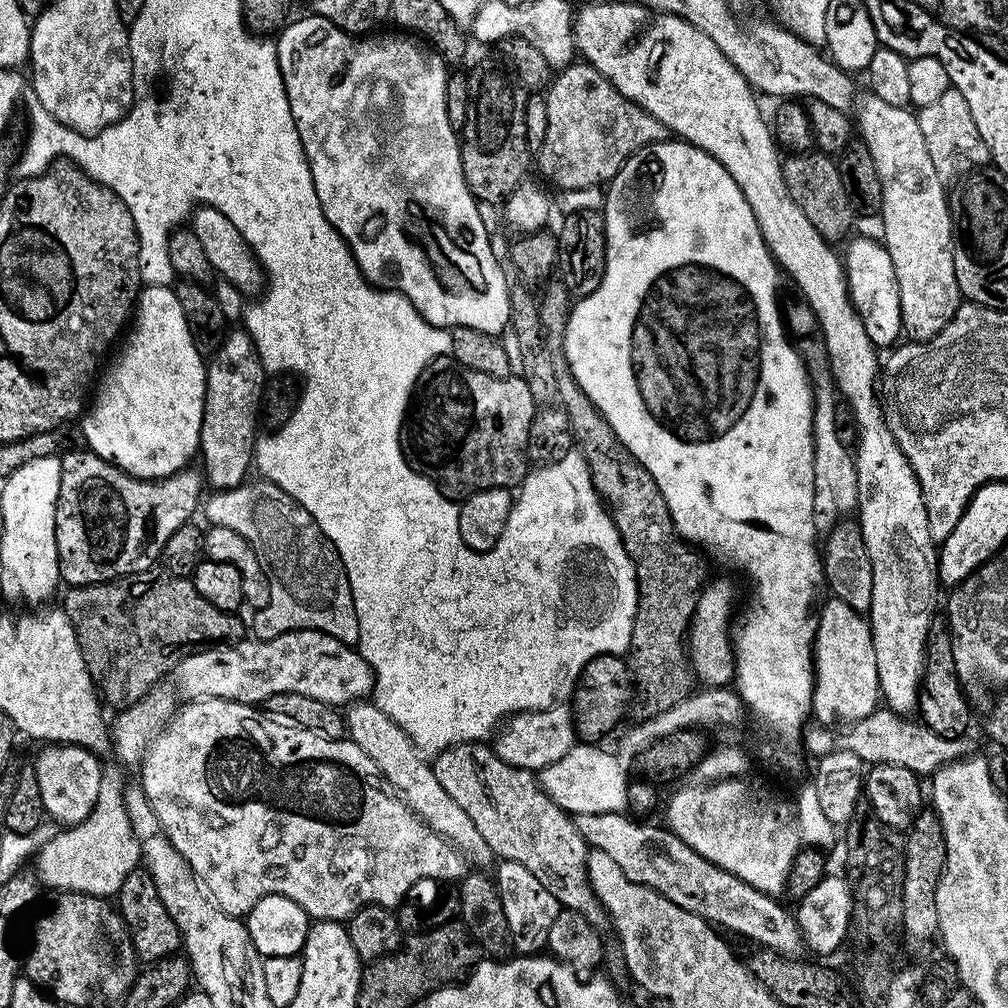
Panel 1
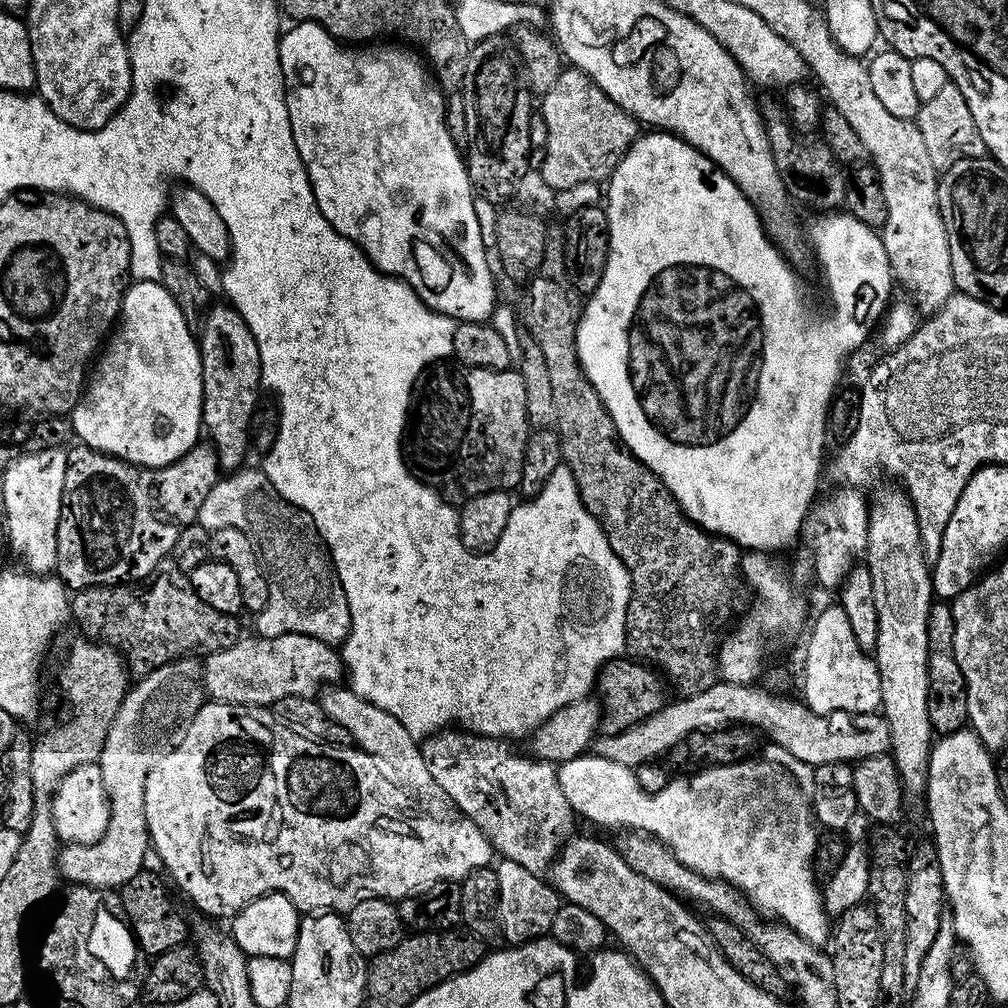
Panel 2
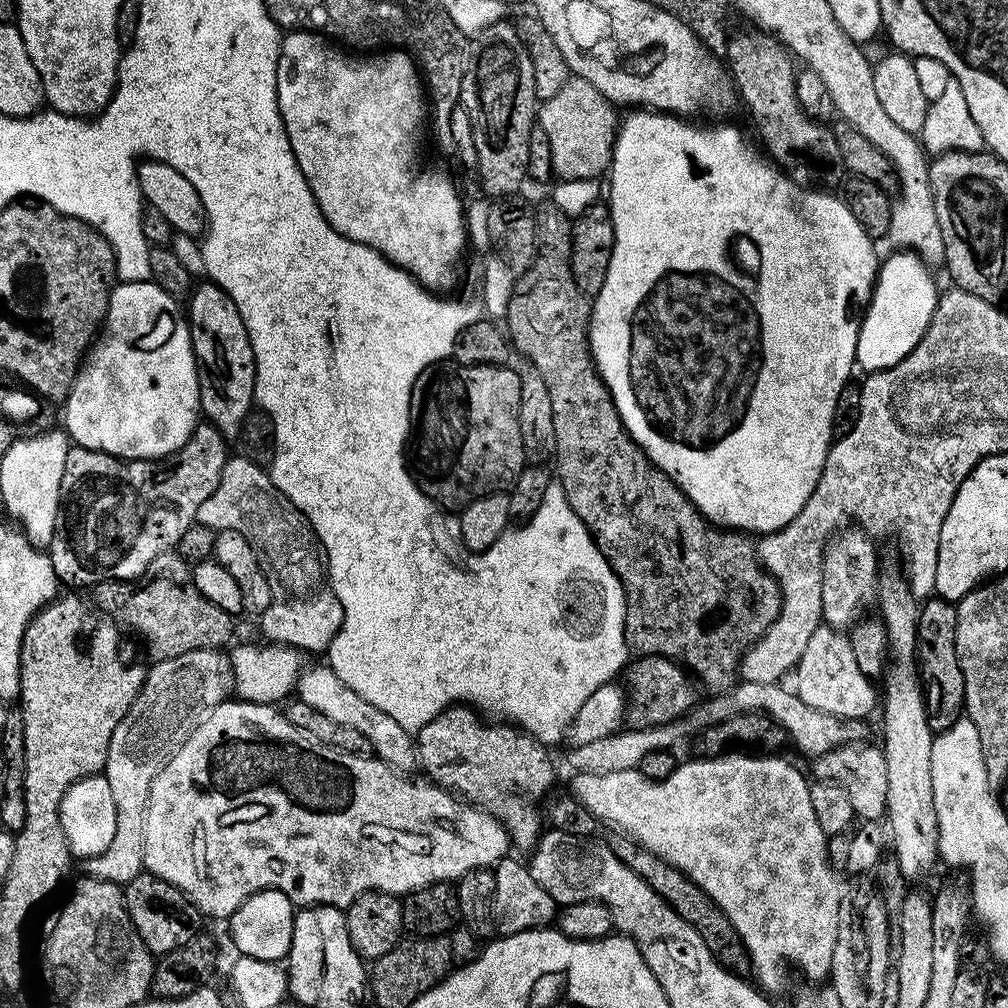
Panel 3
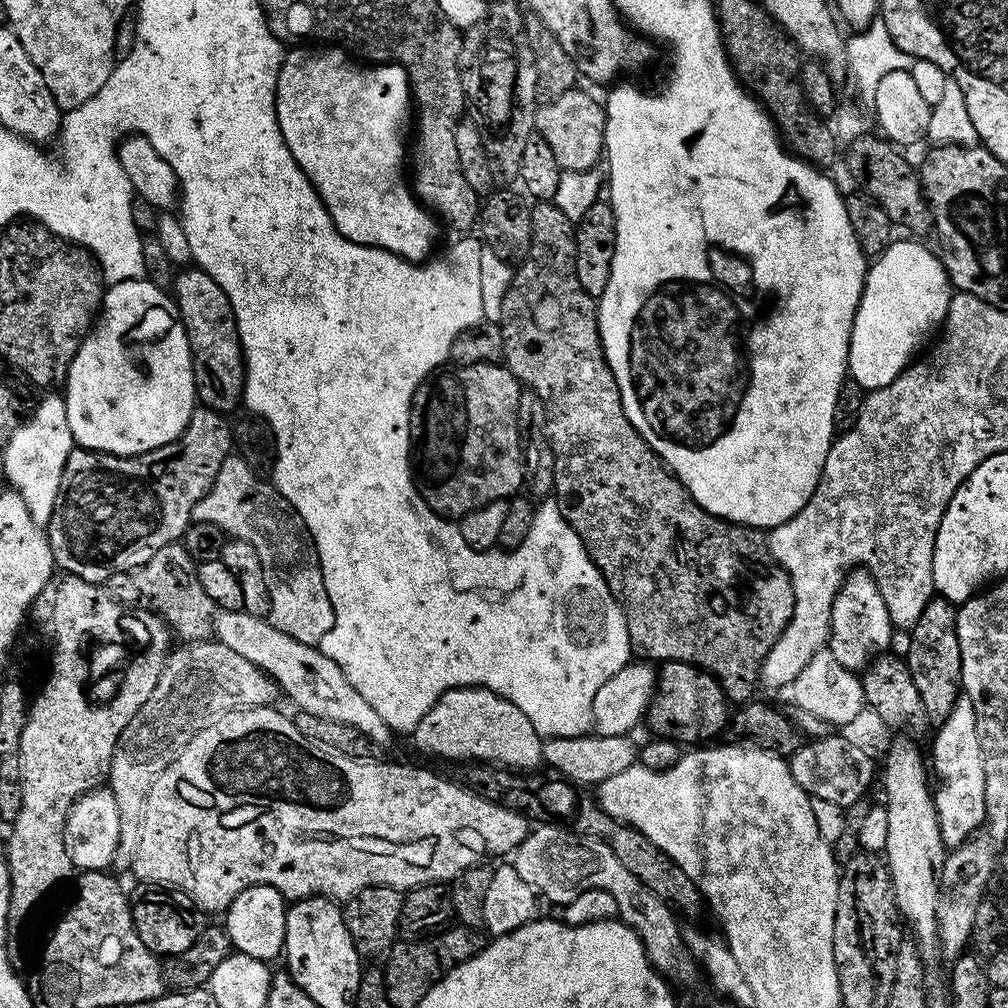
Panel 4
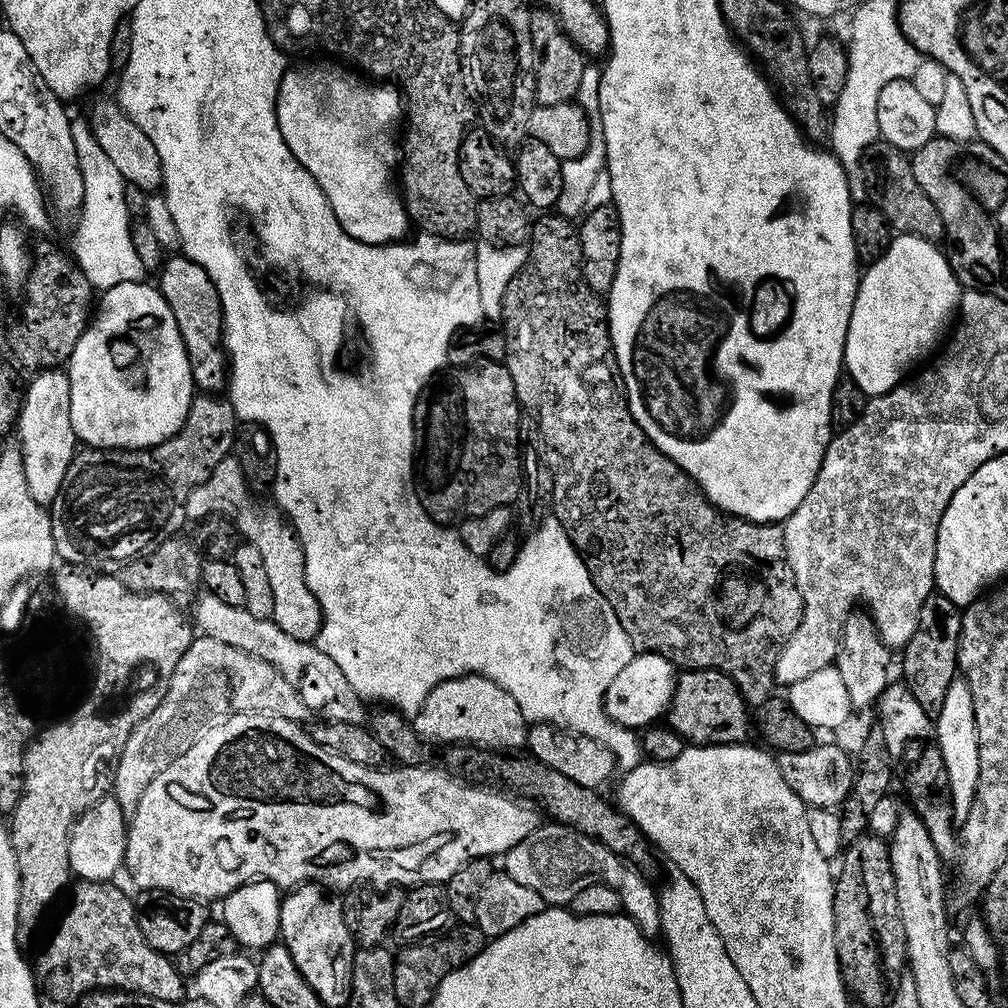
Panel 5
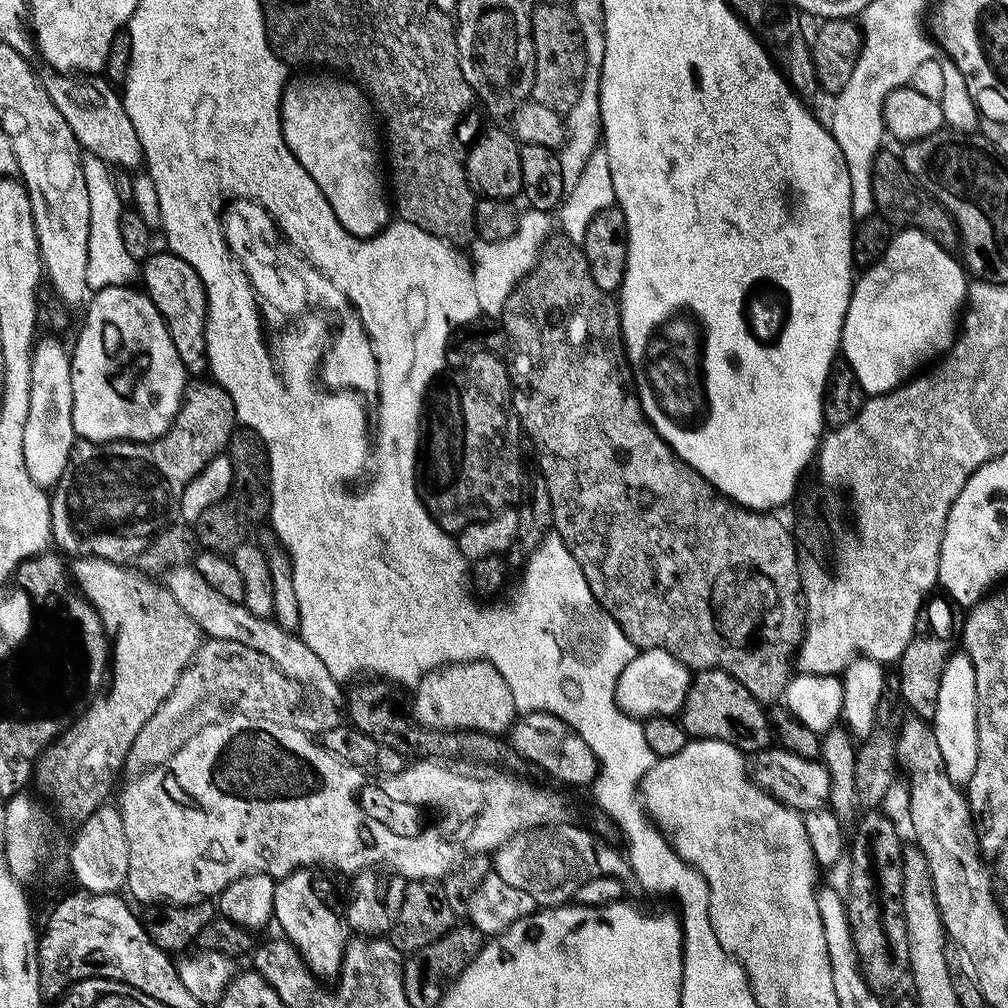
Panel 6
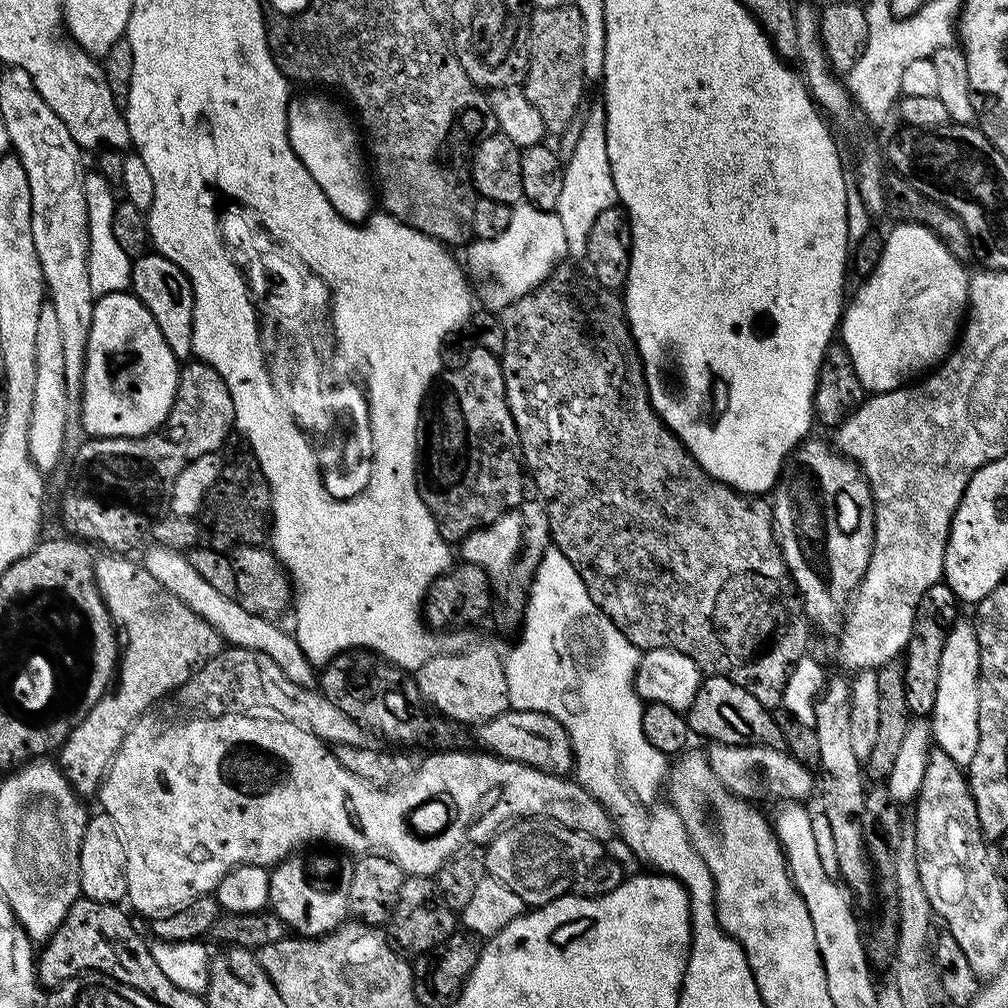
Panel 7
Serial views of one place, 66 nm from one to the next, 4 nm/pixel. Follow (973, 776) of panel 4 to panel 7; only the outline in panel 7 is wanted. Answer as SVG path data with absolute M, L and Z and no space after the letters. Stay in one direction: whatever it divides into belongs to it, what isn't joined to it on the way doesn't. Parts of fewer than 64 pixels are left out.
M975 623L951 625L946 646L942 646L942 666L938 670L938 698L930 717L932 738L937 749L944 751L959 766L967 766L978 750L978 682L980 681L980 651Z

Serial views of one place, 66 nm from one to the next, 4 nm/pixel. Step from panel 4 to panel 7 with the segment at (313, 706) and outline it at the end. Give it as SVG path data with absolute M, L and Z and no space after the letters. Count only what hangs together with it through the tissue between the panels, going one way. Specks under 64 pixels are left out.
M153 543L151 547L152 549L142 556L144 568L150 570L150 574L154 574L154 579L162 582L162 586L166 586L166 590L170 590L174 598L182 598L182 602L186 602L186 606L190 606L194 614L210 622L210 626L214 626L214 630L220 635L221 641L227 642L234 648L258 650L266 654L266 658L274 658L274 662L282 666L282 674L286 674L290 682L300 684L303 688L313 687L314 666L306 658L306 654L302 654L295 635L291 631L283 632L276 625L279 623L273 622L267 616L250 614L250 610L242 607L239 600L222 594L219 590L214 590L214 586L210 586L210 582L206 582L206 578L202 578L198 570L194 570L194 566L188 561L185 553L175 552L174 549L164 548L157 543Z

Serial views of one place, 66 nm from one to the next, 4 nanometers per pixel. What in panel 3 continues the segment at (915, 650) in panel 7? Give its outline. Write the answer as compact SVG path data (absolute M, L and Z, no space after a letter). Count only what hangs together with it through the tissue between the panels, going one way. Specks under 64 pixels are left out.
M928 598L919 605L916 617L916 658L920 682L924 690L924 707L928 709L928 725L933 734L944 732L950 726L954 726L954 722L961 719L964 712L964 679L956 649L957 626L958 614L956 613L956 604L953 601Z

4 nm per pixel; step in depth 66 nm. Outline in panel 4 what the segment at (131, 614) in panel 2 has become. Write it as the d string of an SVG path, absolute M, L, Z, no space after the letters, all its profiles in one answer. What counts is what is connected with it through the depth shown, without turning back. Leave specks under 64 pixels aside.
M183 543L167 544L141 568L112 577L110 591L125 606L136 606L139 600L152 600L151 611L163 619L177 641L210 640L214 636L218 609L214 602L210 602L206 590L202 590L196 566Z

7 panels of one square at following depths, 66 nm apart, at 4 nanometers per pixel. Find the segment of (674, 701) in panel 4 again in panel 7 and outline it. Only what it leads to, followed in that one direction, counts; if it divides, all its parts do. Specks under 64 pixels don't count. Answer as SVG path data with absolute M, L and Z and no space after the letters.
M708 674L703 677L698 694L687 713L690 730L697 737L706 736L710 742L730 744L741 748L747 744L762 744L766 748L784 748L784 735L776 725L773 713L750 690L742 690L728 676Z

